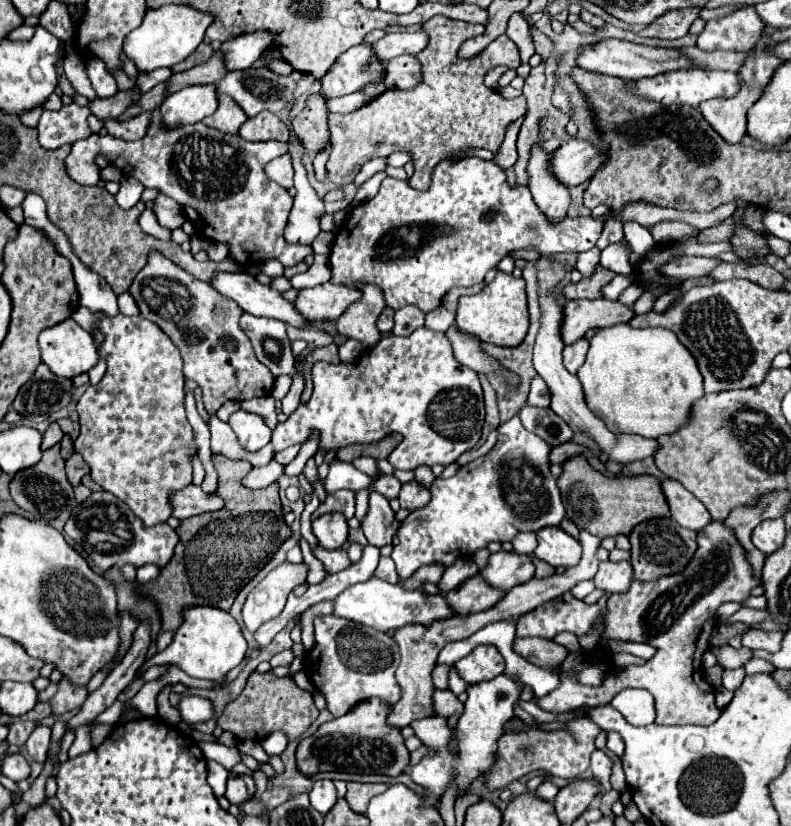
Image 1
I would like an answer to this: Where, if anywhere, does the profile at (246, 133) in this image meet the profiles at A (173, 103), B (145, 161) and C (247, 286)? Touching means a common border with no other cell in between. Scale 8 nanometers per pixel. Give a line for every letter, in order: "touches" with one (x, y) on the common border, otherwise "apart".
A: apart
B: touches (260, 140)
C: apart

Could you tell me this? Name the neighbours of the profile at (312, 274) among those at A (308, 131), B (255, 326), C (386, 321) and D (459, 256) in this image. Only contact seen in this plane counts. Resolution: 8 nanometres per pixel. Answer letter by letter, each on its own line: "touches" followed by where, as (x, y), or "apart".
A: apart
B: apart
C: apart
D: touches (330, 268)

